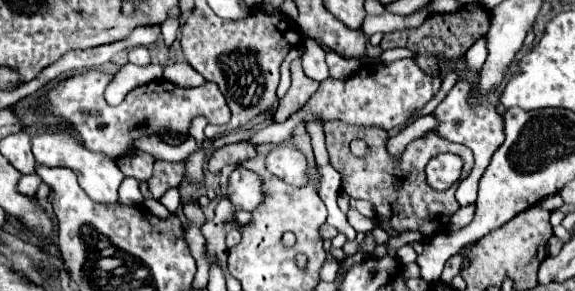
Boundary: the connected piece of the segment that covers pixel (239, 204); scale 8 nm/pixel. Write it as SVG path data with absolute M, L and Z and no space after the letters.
M238 166L226 182L226 190L228 190L228 200L232 204L232 216L228 220L228 224L232 224L236 220L238 210L246 210L246 212L254 212L262 202L264 202L264 180L260 174L246 170L242 166Z

